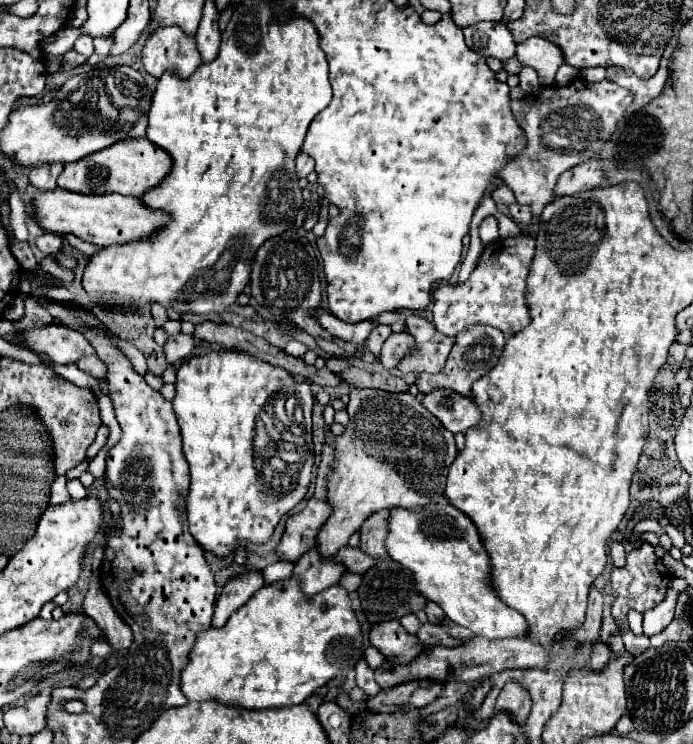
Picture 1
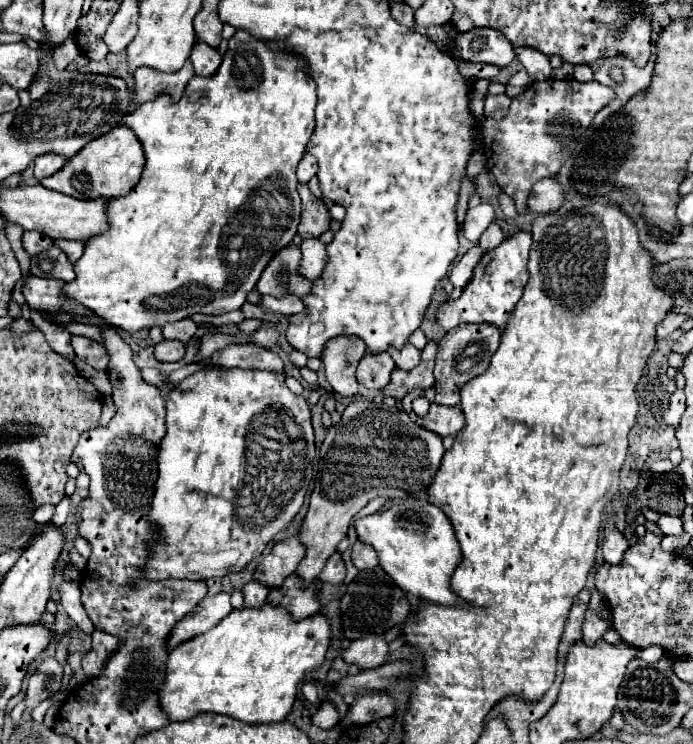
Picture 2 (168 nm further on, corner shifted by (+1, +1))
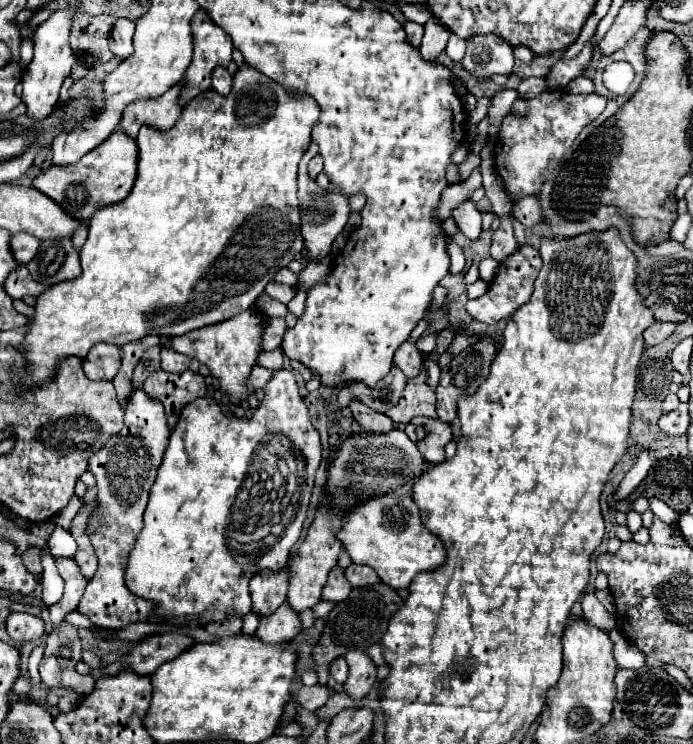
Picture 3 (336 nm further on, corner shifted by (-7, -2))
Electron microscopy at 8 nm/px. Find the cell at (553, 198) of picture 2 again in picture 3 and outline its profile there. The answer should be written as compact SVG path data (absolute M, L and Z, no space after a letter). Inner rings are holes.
M528 196L524 200L514 202L512 216L518 222L522 222L524 226L528 226L528 228L540 224L540 204L538 204L538 198L536 196Z

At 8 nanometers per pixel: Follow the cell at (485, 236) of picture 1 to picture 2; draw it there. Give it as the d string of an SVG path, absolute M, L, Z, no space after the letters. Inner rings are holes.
M480 203L478 207L468 209L466 213L466 221L462 227L462 233L466 239L470 239L472 243L476 243L480 239L480 235L488 229L488 225L494 221L494 207L490 203Z

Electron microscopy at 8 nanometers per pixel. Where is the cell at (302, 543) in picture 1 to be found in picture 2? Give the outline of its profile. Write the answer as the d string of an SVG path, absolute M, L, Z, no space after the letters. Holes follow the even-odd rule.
M298 531L286 541L280 541L278 545L274 545L272 551L262 557L262 561L258 563L254 571L254 581L260 581L270 587L278 587L288 575L296 571L304 555L306 551L304 551L300 531Z

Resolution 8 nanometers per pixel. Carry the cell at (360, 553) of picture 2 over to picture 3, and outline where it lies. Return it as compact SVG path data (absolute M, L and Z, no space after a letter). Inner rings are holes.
M348 566L344 570L346 580L352 584L352 588L360 588L360 586L370 586L376 584L380 578L372 572L372 568L362 568L362 566Z

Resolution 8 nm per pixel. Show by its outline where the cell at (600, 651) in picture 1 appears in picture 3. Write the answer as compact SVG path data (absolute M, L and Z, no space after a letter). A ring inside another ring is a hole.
M590 590L590 592L586 592L584 596L582 596L582 612L584 612L584 618L590 622L590 624L594 624L594 626L598 626L598 628L602 628L602 630L610 630L614 624L616 624L616 620L614 620L614 616L610 616L608 612L606 612L606 608L598 602L598 598L594 596L594 590Z

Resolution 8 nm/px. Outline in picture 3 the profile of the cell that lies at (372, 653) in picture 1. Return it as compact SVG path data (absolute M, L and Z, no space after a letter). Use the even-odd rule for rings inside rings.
M336 658L334 662L332 662L332 668L330 668L330 676L338 682L338 684L344 684L344 680L348 678L348 666L346 666L346 662L344 662L344 658Z

